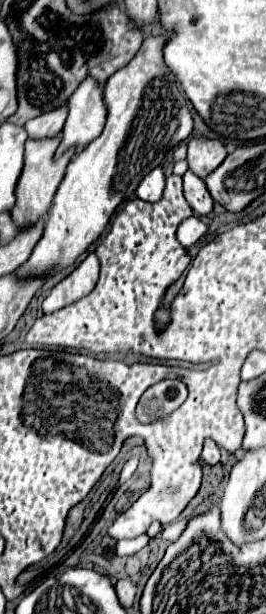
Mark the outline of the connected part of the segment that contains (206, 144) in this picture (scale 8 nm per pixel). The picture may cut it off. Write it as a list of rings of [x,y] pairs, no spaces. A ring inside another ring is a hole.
[[[193,138],[189,142],[189,154],[187,154],[187,162],[191,164],[189,168],[201,176],[207,178],[227,156],[227,150],[223,146],[223,142],[213,140],[213,138]]]

